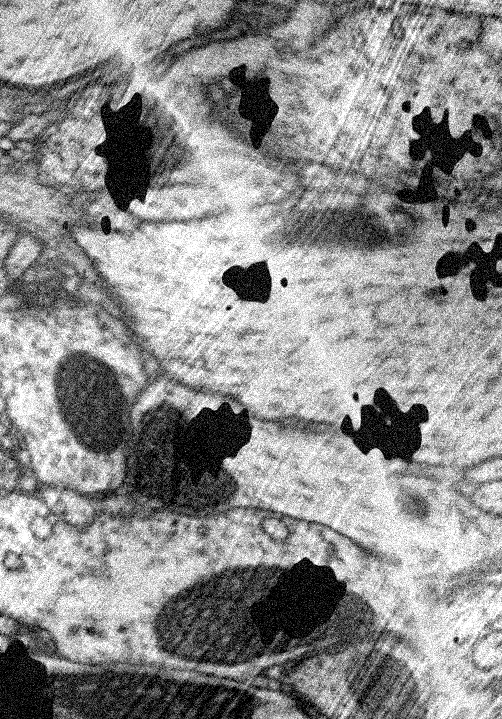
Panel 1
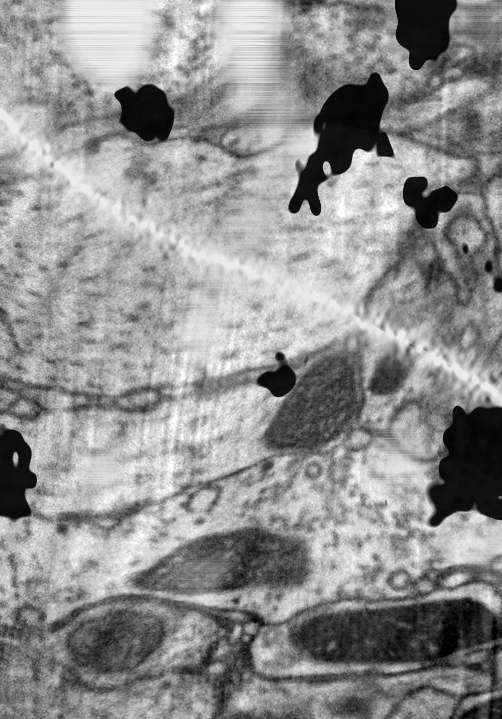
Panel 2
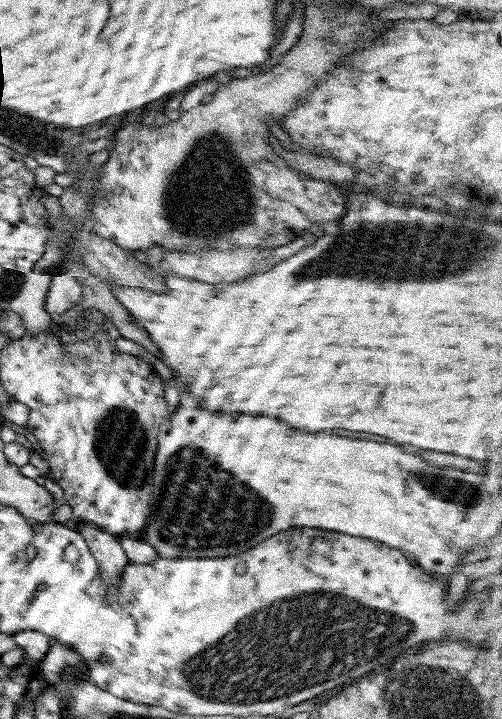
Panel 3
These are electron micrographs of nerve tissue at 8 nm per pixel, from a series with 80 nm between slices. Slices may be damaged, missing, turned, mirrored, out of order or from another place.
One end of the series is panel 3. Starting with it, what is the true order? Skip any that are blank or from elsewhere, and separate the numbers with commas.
3, 1, 2

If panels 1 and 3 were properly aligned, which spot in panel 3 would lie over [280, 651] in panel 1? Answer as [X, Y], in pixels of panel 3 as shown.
[322, 682]

